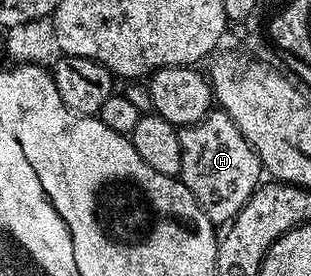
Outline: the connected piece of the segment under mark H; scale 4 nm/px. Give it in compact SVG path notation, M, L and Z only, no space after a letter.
M212 111L203 121L195 125L188 125L179 128L180 135L180 179L188 191L192 191L192 199L196 199L198 209L208 215L208 219L216 227L229 226L234 217L248 203L248 199L253 195L258 186L263 184L264 170L262 161L256 155L256 151L240 135L240 127L232 123L232 119L227 113Z

